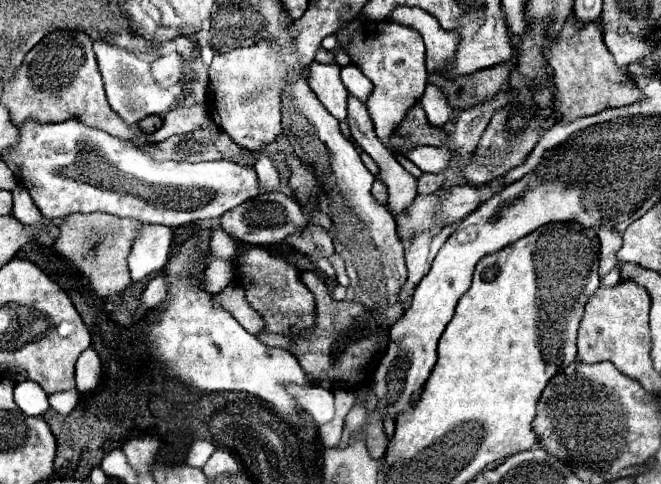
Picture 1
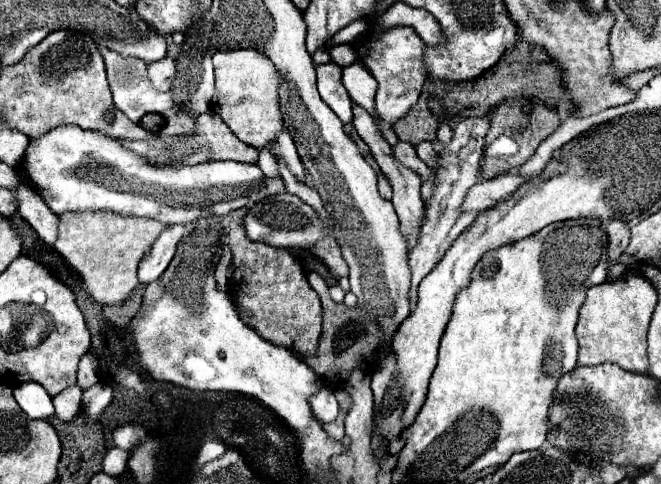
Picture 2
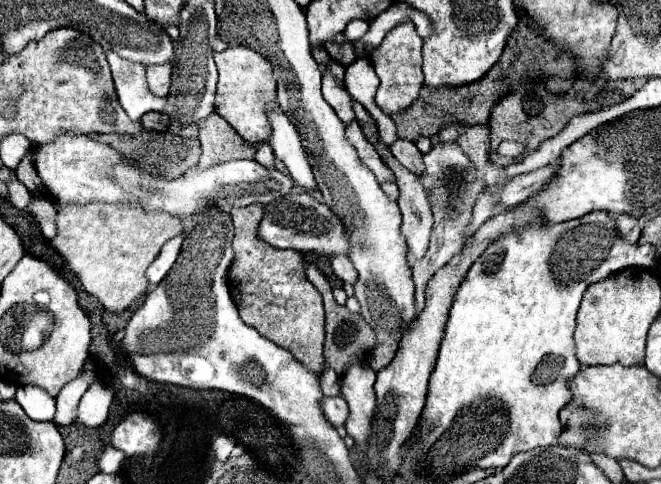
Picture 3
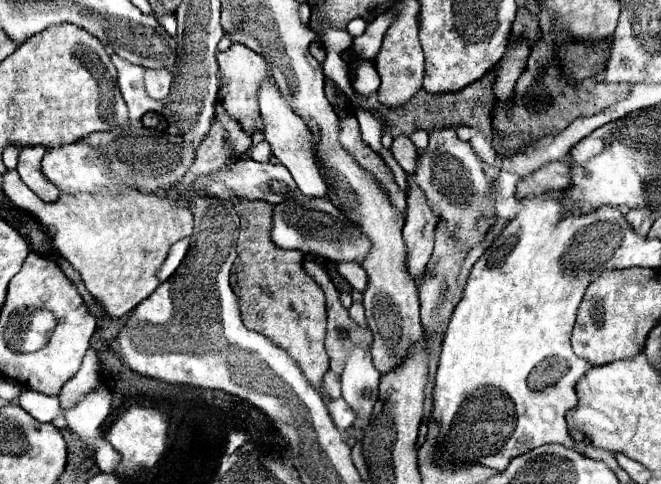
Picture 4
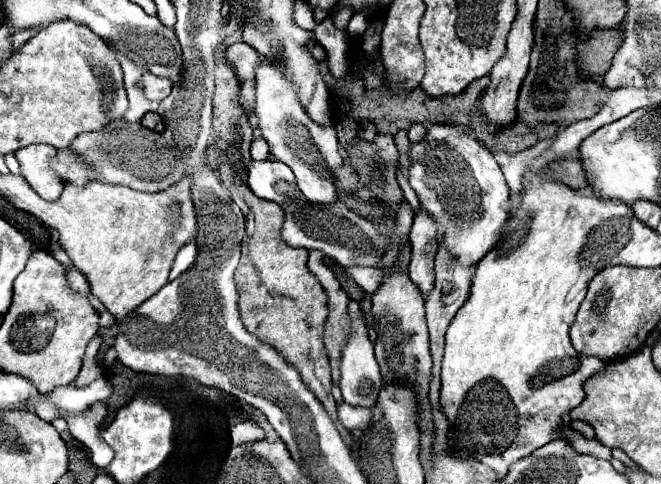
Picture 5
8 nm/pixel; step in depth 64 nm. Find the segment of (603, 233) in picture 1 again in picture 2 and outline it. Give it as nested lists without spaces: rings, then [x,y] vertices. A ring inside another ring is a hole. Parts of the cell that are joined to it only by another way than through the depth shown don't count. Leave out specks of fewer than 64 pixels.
[[[612,220],[606,232],[610,236],[610,260],[616,260],[630,244],[630,226],[624,220]]]

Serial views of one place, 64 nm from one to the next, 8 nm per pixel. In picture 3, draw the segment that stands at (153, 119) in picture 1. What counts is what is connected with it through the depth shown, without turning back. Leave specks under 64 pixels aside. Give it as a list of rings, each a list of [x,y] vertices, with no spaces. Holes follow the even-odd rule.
[[[144,114],[142,116],[142,126],[146,130],[156,130],[156,132],[164,132],[170,126],[170,118],[166,114]]]

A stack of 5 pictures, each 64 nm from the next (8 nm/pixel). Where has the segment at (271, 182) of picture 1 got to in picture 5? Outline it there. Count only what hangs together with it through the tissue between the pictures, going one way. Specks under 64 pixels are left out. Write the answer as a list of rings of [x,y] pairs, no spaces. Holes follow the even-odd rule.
[[[256,136],[252,140],[252,160],[266,160],[270,154],[268,154],[268,144],[262,136]]]

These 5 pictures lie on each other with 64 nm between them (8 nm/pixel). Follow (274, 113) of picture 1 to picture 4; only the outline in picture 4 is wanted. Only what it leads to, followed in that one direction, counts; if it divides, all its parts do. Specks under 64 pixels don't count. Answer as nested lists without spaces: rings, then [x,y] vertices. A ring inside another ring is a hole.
[[[232,44],[228,50],[218,54],[218,64],[220,64],[220,80],[222,80],[220,100],[224,102],[226,110],[250,134],[262,130],[262,120],[258,110],[258,88],[260,88],[260,82],[264,82],[270,76],[270,68],[266,60],[242,44]]]

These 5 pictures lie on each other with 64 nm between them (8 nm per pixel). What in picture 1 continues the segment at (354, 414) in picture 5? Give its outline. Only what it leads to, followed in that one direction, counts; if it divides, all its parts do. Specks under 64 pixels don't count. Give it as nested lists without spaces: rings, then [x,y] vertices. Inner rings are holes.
[[[290,386],[288,392],[296,396],[300,406],[316,420],[318,426],[334,418],[334,394],[322,386]]]

